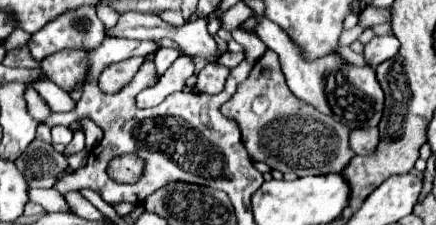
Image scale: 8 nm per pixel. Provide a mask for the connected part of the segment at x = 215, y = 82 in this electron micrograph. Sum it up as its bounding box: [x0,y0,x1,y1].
[196,63,230,95]

